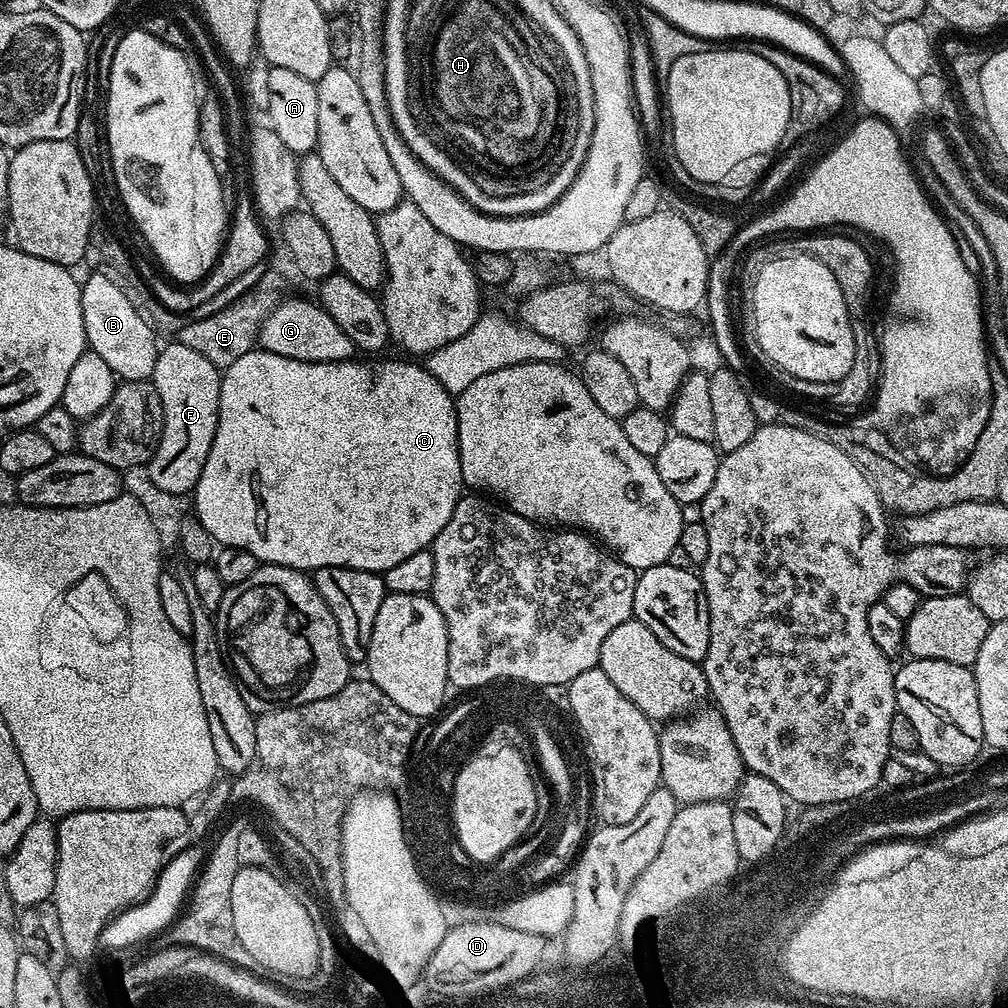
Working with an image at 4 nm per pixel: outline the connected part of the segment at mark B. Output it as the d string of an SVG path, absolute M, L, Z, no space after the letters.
M99 270L93 271L91 274L93 276L88 281L85 279L80 289L82 322L84 323L84 338L87 347L96 352L98 358L106 361L106 366L110 366L110 370L114 370L114 374L121 381L151 380L158 351L157 333L152 325L146 322L146 318L142 318L142 314L138 314L138 310L132 305L130 298L126 298L126 294L122 294L122 290L117 284L110 282L110 278L106 278L104 273Z

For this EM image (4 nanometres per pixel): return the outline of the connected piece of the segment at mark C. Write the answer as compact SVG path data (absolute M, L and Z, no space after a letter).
M253 350L242 354L242 358L238 358L238 362L234 362L228 368L223 369L220 377L220 417L218 418L218 430L214 434L214 442L210 446L210 454L206 458L206 466L202 470L202 474L198 478L194 489L194 497L196 496L194 515L200 520L202 526L209 531L217 545L226 548L237 548L238 550L250 550L250 554L254 554L254 558L260 564L277 564L283 568L296 568L299 572L305 574L315 573L317 568L325 568L326 566L342 566L343 568L353 568L363 572L378 572L382 574L386 570L390 570L390 566L395 566L397 562L410 558L410 554L418 554L419 552L431 549L434 538L438 538L442 526L446 526L446 522L450 522L450 514L454 514L454 506L458 503L466 488L462 478L460 451L458 450L456 402L453 393L447 392L442 386L442 382L438 382L438 378L434 378L434 374L430 374L423 363L413 362L411 359L408 359L409 361L380 360L377 364L371 364L368 360L371 359L353 358L343 360L342 362L302 362L294 358L282 358L282 354L270 354L263 350Z

